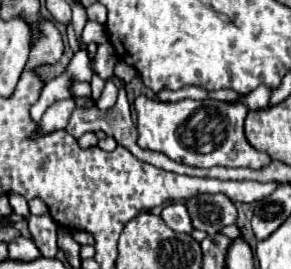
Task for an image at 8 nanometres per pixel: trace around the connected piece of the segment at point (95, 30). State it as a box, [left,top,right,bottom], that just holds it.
[83,22,107,46]

